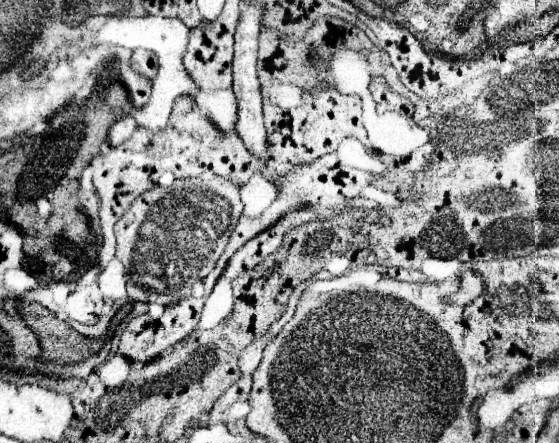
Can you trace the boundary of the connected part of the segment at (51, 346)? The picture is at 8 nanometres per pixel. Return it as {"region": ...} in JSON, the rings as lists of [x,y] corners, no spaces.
{"region":[[[22,304],[20,316],[28,328],[38,336],[42,358],[52,362],[80,362],[90,354],[98,352],[106,338],[86,338],[70,328],[64,320],[56,318],[42,304]]]}

